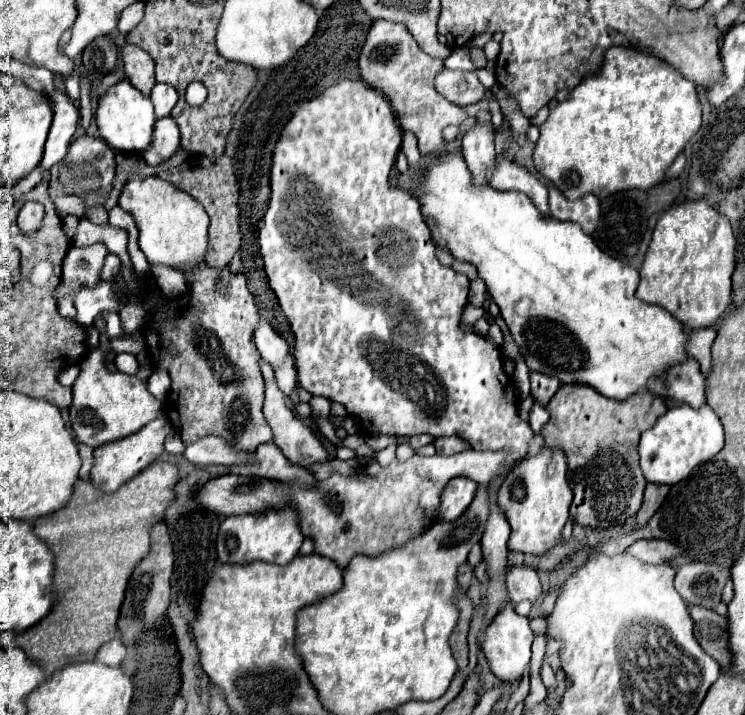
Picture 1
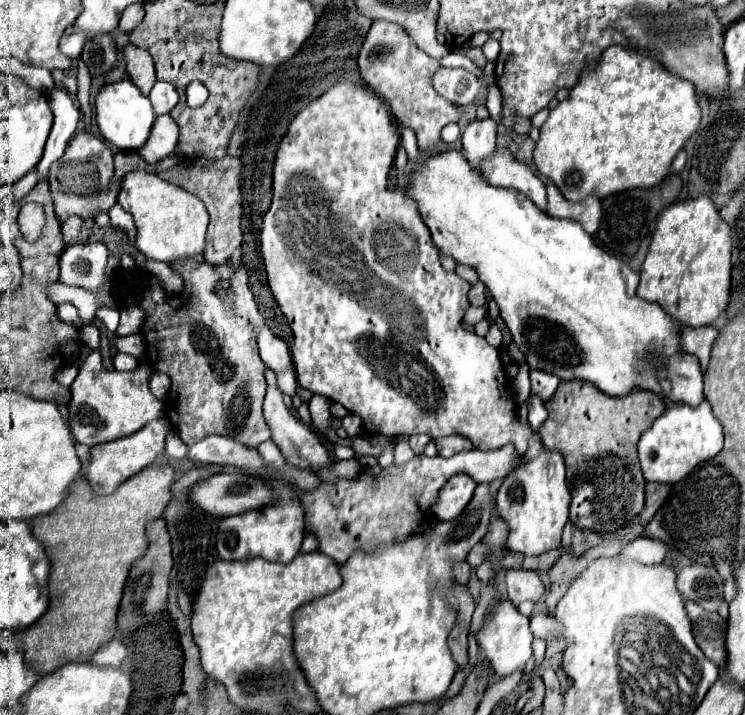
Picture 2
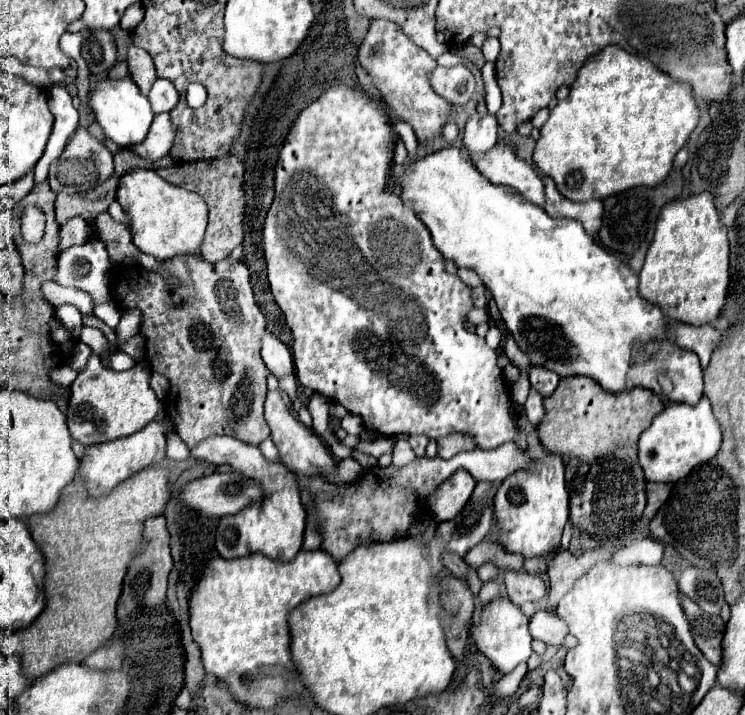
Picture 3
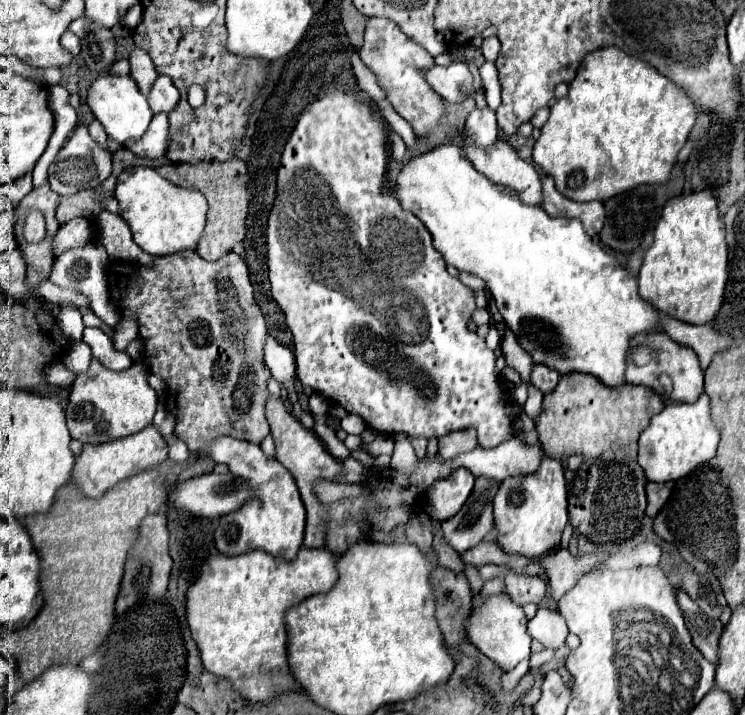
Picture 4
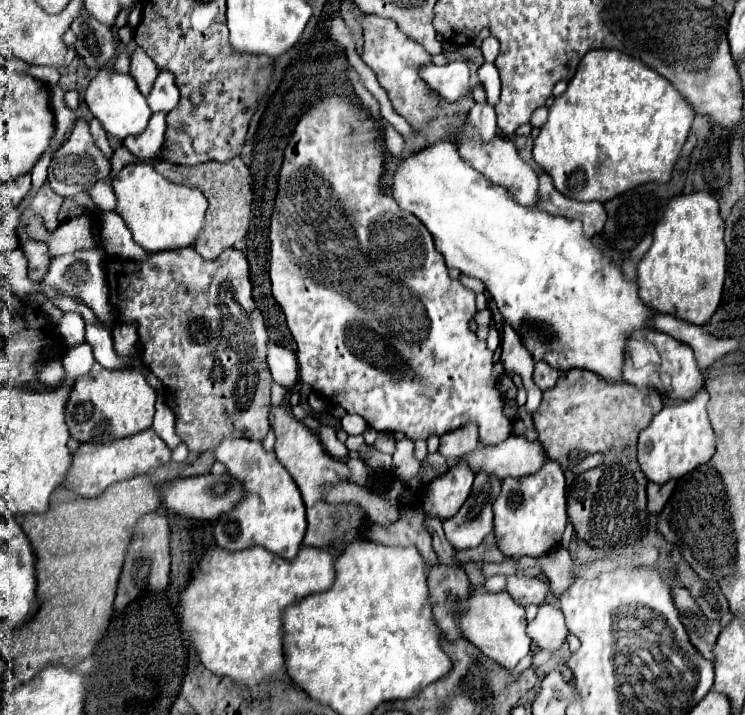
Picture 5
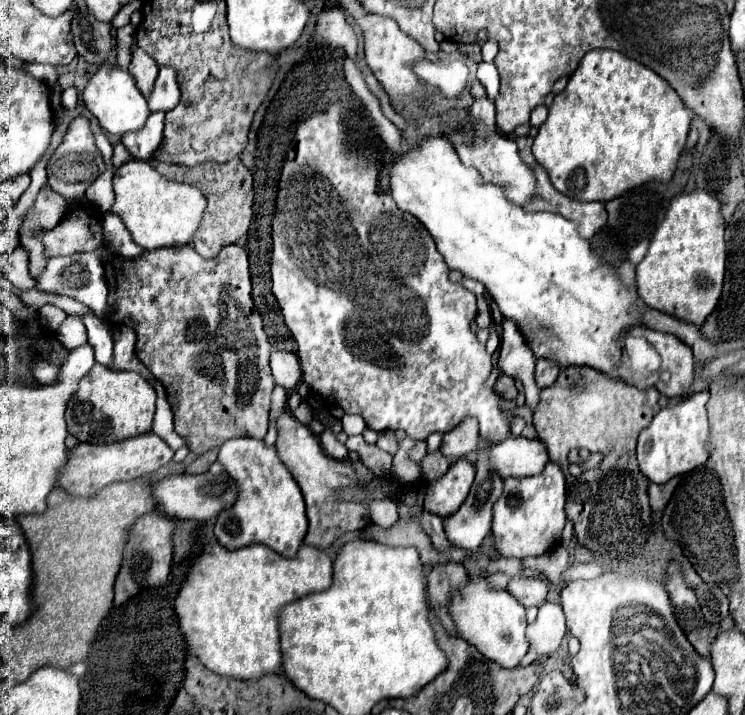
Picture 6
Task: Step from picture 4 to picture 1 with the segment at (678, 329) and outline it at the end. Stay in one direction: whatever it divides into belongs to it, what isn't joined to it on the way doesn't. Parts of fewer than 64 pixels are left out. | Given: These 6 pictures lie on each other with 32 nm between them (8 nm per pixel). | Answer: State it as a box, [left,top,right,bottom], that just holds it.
[690,328,716,376]

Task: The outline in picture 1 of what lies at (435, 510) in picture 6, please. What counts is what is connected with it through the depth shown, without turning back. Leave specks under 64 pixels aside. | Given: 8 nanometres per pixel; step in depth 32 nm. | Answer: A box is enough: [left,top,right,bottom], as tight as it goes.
[440,478,478,520]

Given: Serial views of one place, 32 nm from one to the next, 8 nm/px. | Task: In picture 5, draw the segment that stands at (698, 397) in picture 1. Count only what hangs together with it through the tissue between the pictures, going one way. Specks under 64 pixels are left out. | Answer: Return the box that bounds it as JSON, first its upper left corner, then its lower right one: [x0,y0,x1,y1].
[644,330,704,400]

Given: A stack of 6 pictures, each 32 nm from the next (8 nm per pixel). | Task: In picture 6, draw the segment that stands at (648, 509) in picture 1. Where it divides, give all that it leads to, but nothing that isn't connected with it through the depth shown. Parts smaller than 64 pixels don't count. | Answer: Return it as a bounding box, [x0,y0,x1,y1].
[648,478,678,512]

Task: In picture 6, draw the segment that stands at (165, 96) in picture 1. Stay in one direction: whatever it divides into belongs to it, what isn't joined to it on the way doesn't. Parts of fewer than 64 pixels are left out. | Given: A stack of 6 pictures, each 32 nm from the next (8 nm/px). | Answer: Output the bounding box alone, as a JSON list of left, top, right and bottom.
[148,66,180,112]

